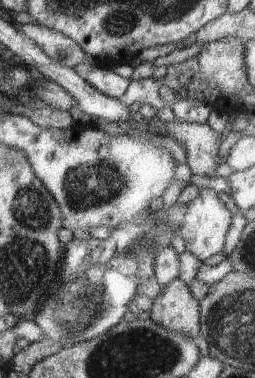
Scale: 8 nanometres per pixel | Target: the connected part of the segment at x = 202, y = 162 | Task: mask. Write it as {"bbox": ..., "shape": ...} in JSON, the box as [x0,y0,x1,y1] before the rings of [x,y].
{"bbox":[153,118,224,177],"shape":[[[153,118],[158,132],[174,138],[183,146],[187,154],[187,165],[193,175],[217,177],[215,157],[218,156],[221,143],[224,141],[221,133],[217,133],[207,124],[176,121],[163,123]]]}

